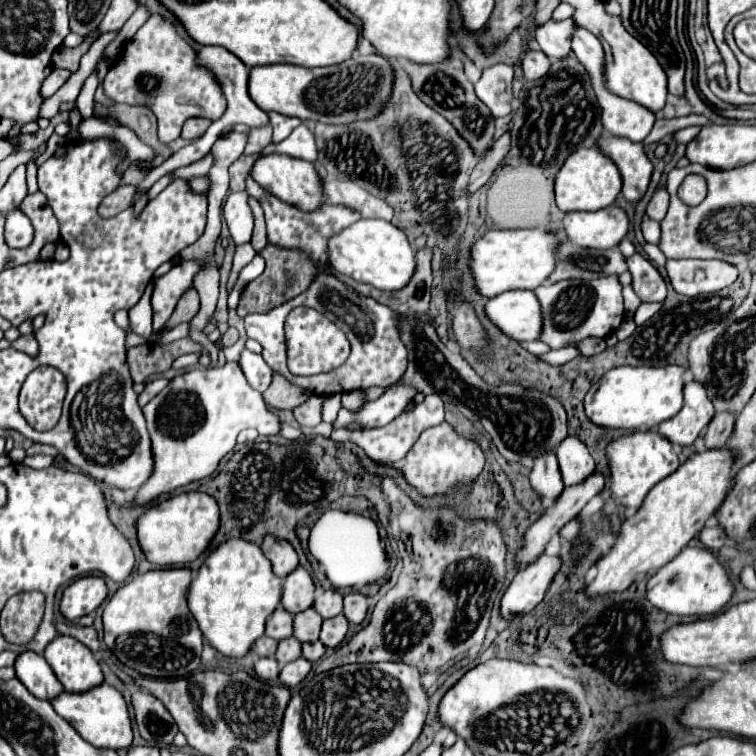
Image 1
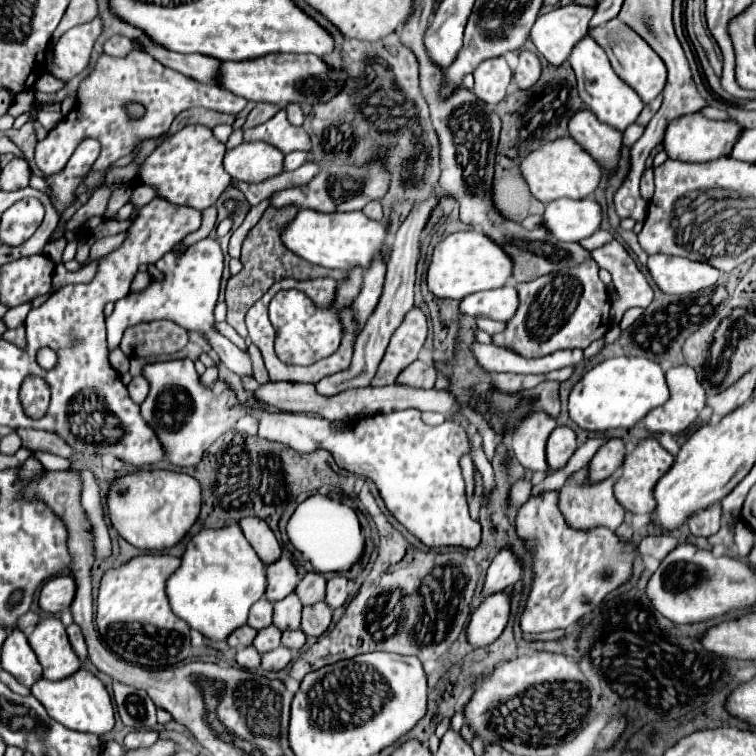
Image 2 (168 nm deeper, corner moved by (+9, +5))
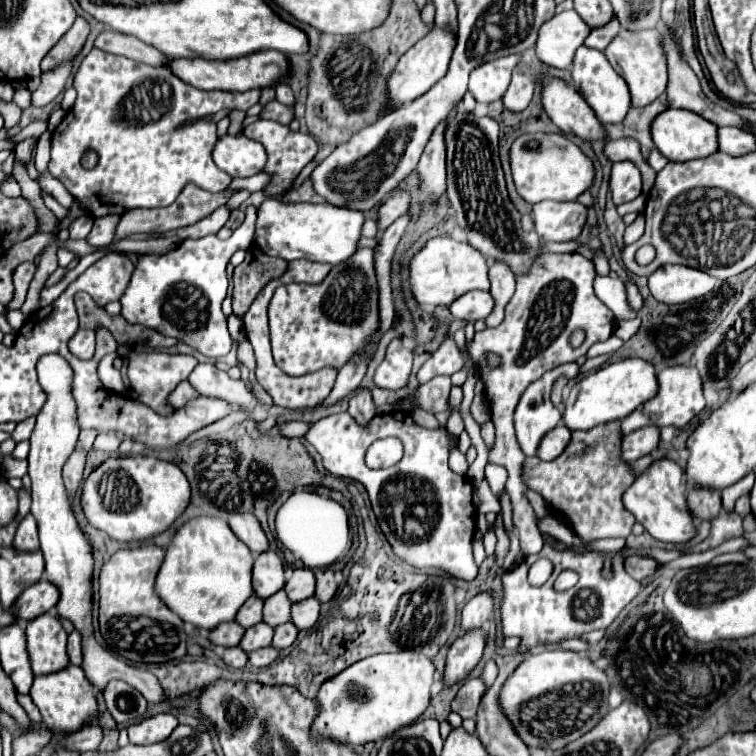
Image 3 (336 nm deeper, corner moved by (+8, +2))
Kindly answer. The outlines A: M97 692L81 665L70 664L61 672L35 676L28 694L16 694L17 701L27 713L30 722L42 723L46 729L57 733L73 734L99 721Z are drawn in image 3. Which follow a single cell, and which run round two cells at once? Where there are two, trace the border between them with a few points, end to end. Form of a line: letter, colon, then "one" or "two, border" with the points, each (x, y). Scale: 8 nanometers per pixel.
A: two, border (29, 693), (30, 698), (39, 710), (42, 722)

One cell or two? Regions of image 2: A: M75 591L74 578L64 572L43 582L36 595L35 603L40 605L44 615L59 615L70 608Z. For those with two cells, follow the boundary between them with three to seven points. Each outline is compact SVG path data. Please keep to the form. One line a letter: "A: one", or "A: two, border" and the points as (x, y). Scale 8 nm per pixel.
A: one

